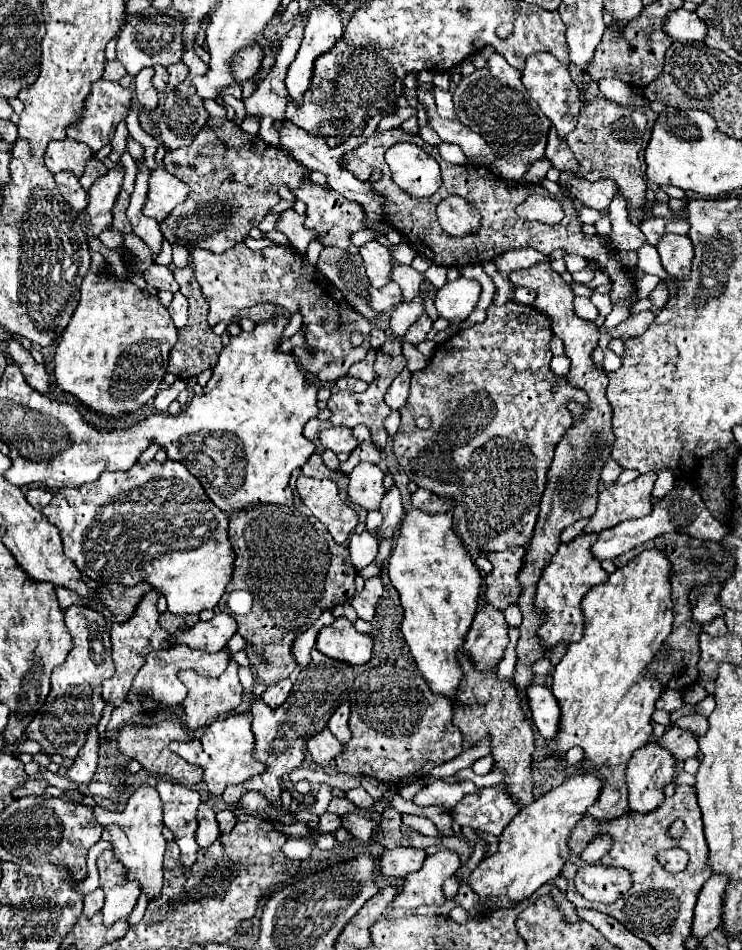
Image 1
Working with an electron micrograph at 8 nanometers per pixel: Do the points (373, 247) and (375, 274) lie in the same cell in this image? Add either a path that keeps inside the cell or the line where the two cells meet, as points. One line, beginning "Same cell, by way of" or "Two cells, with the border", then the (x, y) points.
Same cell, by way of (378, 261)

